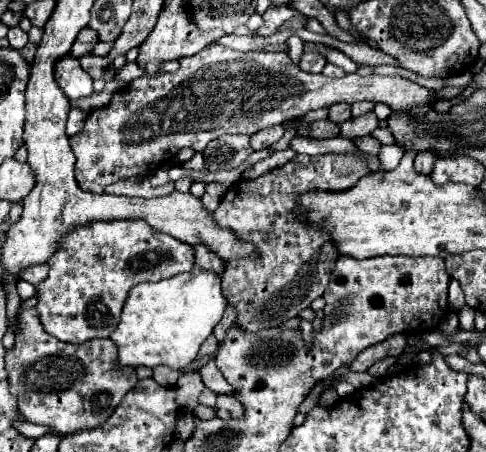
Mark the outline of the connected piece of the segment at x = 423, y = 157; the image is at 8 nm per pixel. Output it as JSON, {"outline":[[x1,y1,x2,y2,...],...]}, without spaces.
{"outline":[[419,152,415,158,415,170,421,174,431,174,433,164,439,156,431,156,431,152]]}

